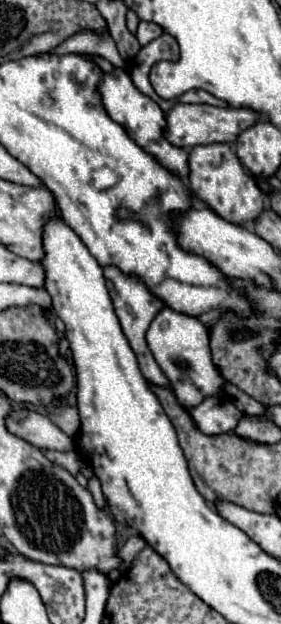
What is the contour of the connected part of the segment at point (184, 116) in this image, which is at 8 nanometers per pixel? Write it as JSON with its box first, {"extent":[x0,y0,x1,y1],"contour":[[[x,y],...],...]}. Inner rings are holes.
{"extent":[164,103,258,149],"contour":[[[176,103],[166,113],[166,127],[164,137],[180,149],[192,149],[196,145],[208,145],[208,143],[230,143],[236,141],[240,131],[252,127],[252,123],[258,121],[258,113],[252,109],[234,109],[234,107],[212,107],[212,105],[186,105]]]}

